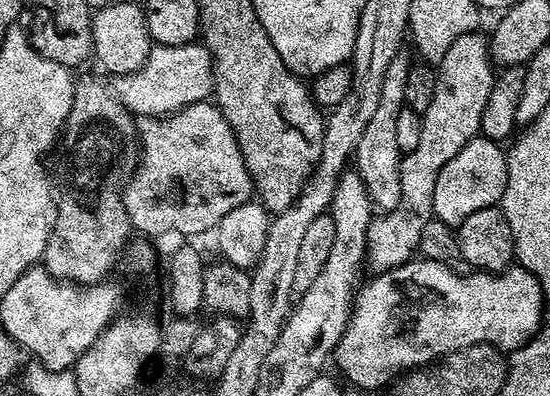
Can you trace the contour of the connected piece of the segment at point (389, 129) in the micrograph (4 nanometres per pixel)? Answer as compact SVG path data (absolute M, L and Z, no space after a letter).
M396 56L385 68L385 84L381 84L381 100L353 155L353 168L358 171L365 188L371 197L371 205L376 211L392 210L401 198L401 155L397 148L397 116L405 108L405 84L411 71L412 63L406 62L403 56Z

